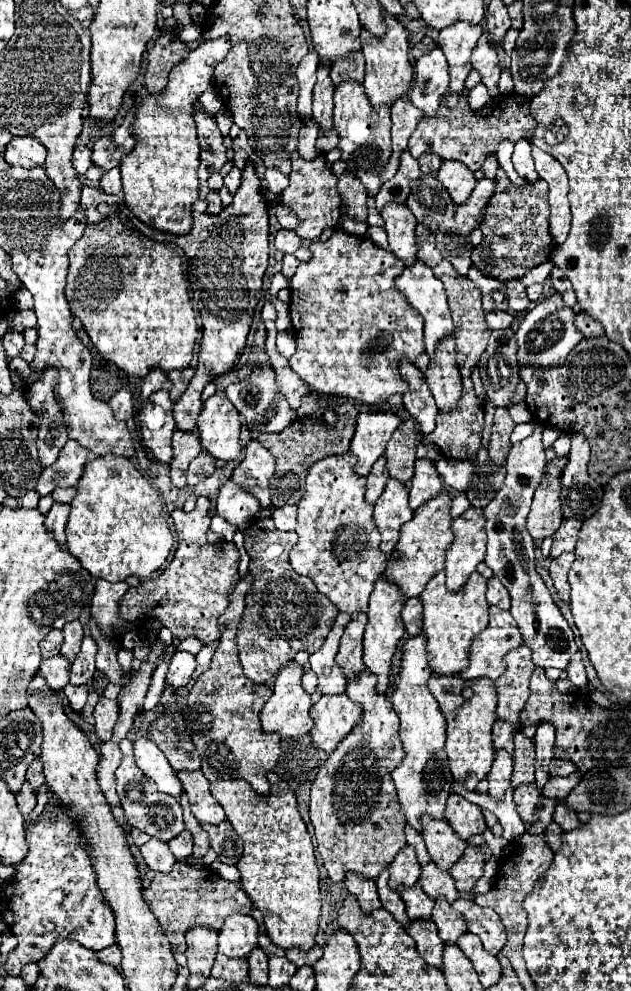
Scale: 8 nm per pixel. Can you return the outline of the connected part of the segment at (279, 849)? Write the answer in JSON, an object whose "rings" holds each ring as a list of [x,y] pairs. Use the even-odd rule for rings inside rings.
{"rings":[[[274,772],[268,774],[268,780],[268,796],[258,796],[244,780],[220,780],[210,784],[210,792],[224,808],[236,834],[244,840],[244,854],[236,864],[240,870],[240,884],[254,908],[262,912],[268,938],[278,948],[302,948],[308,952],[316,946],[320,918],[314,845],[300,818],[296,796],[290,786]]]}

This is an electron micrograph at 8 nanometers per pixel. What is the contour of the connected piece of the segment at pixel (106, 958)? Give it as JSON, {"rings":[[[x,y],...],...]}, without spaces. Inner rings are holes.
{"rings":[[[112,944],[110,948],[98,950],[96,954],[98,954],[98,958],[100,958],[102,962],[106,962],[106,964],[112,964],[112,966],[118,966],[118,964],[120,964],[120,954],[122,954],[122,950],[118,948],[118,944]]]}

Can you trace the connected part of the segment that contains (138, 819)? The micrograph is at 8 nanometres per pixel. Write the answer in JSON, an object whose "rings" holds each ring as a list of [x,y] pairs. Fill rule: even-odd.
{"rings":[[[124,738],[120,742],[120,750],[122,750],[122,762],[116,768],[116,792],[120,796],[120,804],[124,808],[126,820],[130,822],[132,828],[146,832],[152,838],[158,838],[162,842],[172,840],[174,836],[178,836],[184,830],[182,808],[180,808],[178,800],[158,792],[158,788],[154,788],[154,784],[150,784],[150,780],[146,780],[146,776],[142,776],[142,770],[134,764],[134,744],[128,738]]]}

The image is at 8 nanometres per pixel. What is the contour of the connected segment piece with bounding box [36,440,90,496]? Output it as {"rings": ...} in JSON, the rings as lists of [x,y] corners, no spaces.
{"rings":[[[68,440],[66,446],[60,450],[60,456],[56,458],[56,462],[42,470],[36,484],[36,492],[40,496],[46,496],[58,486],[60,488],[74,486],[82,476],[88,454],[90,454],[88,448],[80,446],[76,440]]]}

